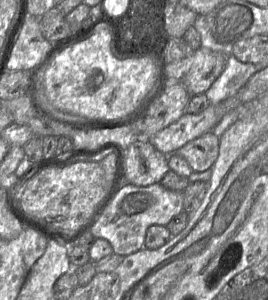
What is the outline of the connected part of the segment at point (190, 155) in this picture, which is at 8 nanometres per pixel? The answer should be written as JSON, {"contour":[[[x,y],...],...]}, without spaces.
{"contour":[[[214,131],[197,137],[175,153],[182,156],[193,172],[204,172],[212,169],[219,155],[219,136]]]}

